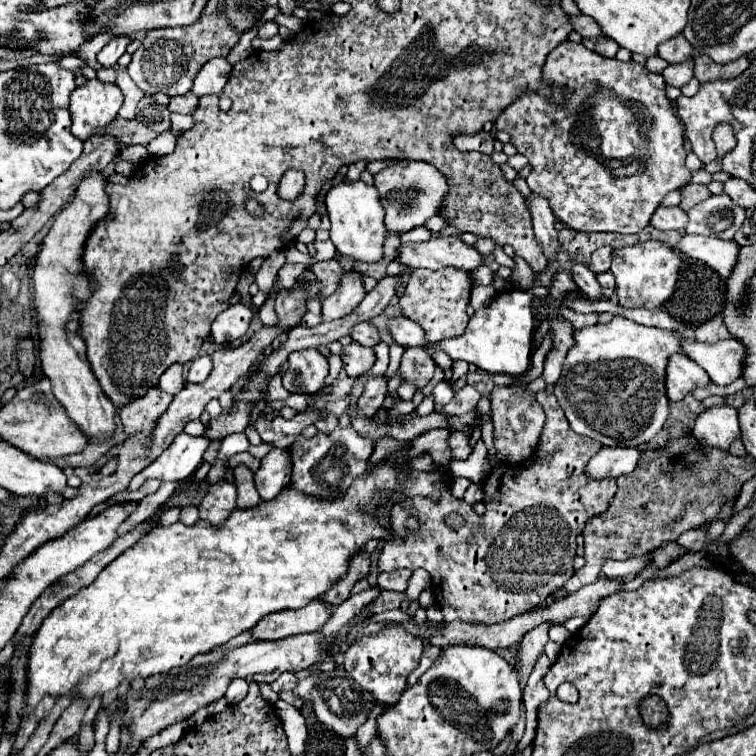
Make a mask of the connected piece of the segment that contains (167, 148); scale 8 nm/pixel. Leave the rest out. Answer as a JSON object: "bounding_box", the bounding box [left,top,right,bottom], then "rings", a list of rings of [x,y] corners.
{"bounding_box":[148,131,177,158],"rings":[[[170,131],[163,132],[148,144],[149,156],[151,158],[159,158],[173,153],[176,142],[177,138]]]}

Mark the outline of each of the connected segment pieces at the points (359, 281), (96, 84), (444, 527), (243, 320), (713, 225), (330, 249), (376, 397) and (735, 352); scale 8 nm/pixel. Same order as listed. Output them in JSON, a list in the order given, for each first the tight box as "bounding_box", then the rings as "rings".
[{"bounding_box":[323,268,363,320],"rings":[[[349,268],[339,282],[339,288],[323,300],[323,320],[337,320],[347,314],[363,300],[363,274],[355,268]]]},{"bounding_box":[71,80,123,142],"rings":[[[87,80],[71,94],[71,118],[73,134],[83,142],[99,126],[107,126],[123,104],[123,92],[115,84],[103,84],[101,80]]]},{"bounding_box":[379,390,617,622],"rings":[[[545,390],[537,392],[537,400],[539,404],[543,406],[545,410],[545,416],[547,416],[547,422],[543,426],[543,432],[541,432],[541,438],[539,438],[539,444],[537,444],[537,450],[533,452],[533,456],[529,460],[525,460],[525,464],[499,464],[497,468],[493,468],[491,476],[485,480],[485,498],[483,498],[483,504],[485,504],[485,514],[479,516],[475,514],[475,510],[463,502],[463,500],[455,500],[451,496],[451,488],[445,486],[445,494],[441,496],[441,502],[429,502],[429,498],[413,498],[413,514],[417,514],[417,518],[421,518],[421,530],[417,534],[413,534],[413,538],[409,538],[409,542],[387,542],[379,554],[379,572],[393,572],[397,568],[407,568],[407,570],[417,570],[417,568],[423,568],[431,574],[433,578],[433,594],[435,594],[435,602],[437,606],[441,608],[443,612],[443,622],[453,622],[453,620],[465,620],[465,622],[501,622],[505,618],[513,618],[515,614],[521,614],[521,612],[527,612],[527,610],[533,610],[537,606],[541,606],[547,596],[551,596],[553,592],[557,592],[573,574],[573,558],[575,558],[575,550],[577,550],[577,544],[575,544],[575,538],[577,534],[583,532],[587,520],[591,520],[593,516],[601,516],[609,502],[613,500],[615,496],[615,490],[617,490],[617,484],[615,480],[589,480],[585,478],[585,466],[589,462],[589,458],[601,448],[599,442],[593,442],[591,438],[585,438],[585,436],[579,436],[571,430],[561,406],[557,404],[557,398]]]},{"bounding_box":[211,302,253,344],"rings":[[[243,302],[239,304],[231,304],[225,312],[221,312],[213,326],[211,326],[211,340],[215,344],[233,344],[239,338],[245,336],[249,324],[251,324],[253,312],[249,306],[245,306]]]},{"bounding_box":[687,194,745,240],"rings":[[[727,194],[709,196],[707,200],[693,206],[689,212],[687,234],[717,236],[721,240],[733,240],[733,234],[745,220],[745,210],[737,206]]]},{"bounding_box":[308,240,337,268],"rings":[[[331,240],[314,242],[316,248],[316,254],[314,256],[313,262],[308,266],[311,268],[314,264],[320,261],[325,261],[334,258],[337,255],[337,249]]]},{"bounding_box":[357,374,387,416],"rings":[[[379,374],[379,376],[369,378],[367,384],[365,384],[363,394],[357,400],[359,410],[363,414],[369,414],[369,416],[375,414],[383,406],[385,396],[387,396],[387,380],[385,380],[385,374]]]},{"bounding_box":[681,338,741,386],"rings":[[[735,338],[715,344],[683,340],[681,348],[685,356],[689,356],[709,374],[713,384],[727,386],[741,376],[741,342]]]}]

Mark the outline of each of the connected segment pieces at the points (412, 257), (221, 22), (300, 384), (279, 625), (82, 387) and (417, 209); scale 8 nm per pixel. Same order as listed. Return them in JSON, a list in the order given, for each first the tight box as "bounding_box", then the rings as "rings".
[{"bounding_box":[397,236,483,272],"rings":[[[433,236],[431,240],[421,244],[401,244],[397,250],[397,260],[407,268],[457,268],[463,272],[471,272],[481,266],[483,256],[473,246],[465,246],[457,236]]]},{"bounding_box":[127,14,241,96],"rings":[[[203,14],[201,20],[191,26],[157,28],[147,32],[141,46],[133,54],[127,70],[131,80],[145,94],[159,94],[159,92],[165,92],[169,96],[187,94],[201,66],[215,56],[227,56],[231,48],[239,42],[239,38],[241,34],[231,26],[225,14]]]},{"bounding_box":[283,348,329,394],"rings":[[[317,348],[289,354],[289,370],[283,374],[285,390],[299,394],[317,394],[327,376],[329,364]]]},{"bounding_box":[251,602,331,640],"rings":[[[311,602],[301,610],[287,610],[285,614],[271,614],[253,626],[251,640],[281,640],[301,632],[315,632],[327,620],[331,612],[323,602]]]},{"bounding_box":[33,172,115,438],"rings":[[[89,172],[77,186],[73,200],[55,218],[51,230],[43,238],[33,268],[33,306],[39,322],[39,360],[43,374],[51,380],[55,398],[65,406],[69,418],[89,438],[107,438],[115,430],[115,406],[101,390],[91,364],[87,360],[87,346],[81,334],[67,334],[65,324],[81,310],[81,304],[91,298],[89,280],[83,272],[83,250],[89,232],[109,214],[109,196],[105,192],[107,178],[103,172]]]},{"bounding_box":[375,160,449,232],"rings":[[[399,160],[375,174],[375,188],[381,194],[381,204],[385,208],[385,226],[389,232],[409,232],[415,226],[423,226],[427,218],[439,214],[441,198],[449,192],[445,176],[427,162]]]}]

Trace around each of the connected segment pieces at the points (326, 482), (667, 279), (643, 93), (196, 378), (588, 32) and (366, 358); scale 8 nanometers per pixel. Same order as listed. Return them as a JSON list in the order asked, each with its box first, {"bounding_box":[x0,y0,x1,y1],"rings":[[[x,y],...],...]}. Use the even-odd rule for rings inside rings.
[{"bounding_box":[289,428,373,498],"rings":[[[335,428],[333,432],[317,432],[313,438],[299,436],[293,446],[289,446],[289,454],[293,460],[293,488],[309,496],[333,498],[341,496],[355,476],[367,470],[373,440],[359,436],[353,428]]]},{"bounding_box":[611,240,681,308],"rings":[[[657,240],[639,242],[635,246],[625,246],[613,250],[611,272],[615,276],[615,292],[619,296],[619,304],[625,308],[659,308],[675,290],[675,282],[679,276],[681,258],[673,254],[669,246]]]},{"bounding_box":[495,40,691,232],"rings":[[[565,40],[547,56],[543,78],[545,82],[565,88],[563,106],[549,104],[541,94],[525,92],[507,106],[495,122],[495,128],[507,132],[517,152],[533,166],[527,176],[531,192],[545,196],[555,218],[577,232],[641,232],[665,194],[679,190],[691,180],[691,172],[685,166],[683,126],[665,96],[663,76],[647,72],[633,60],[621,62],[617,58],[603,58],[581,44]],[[569,104],[575,106],[575,116],[567,116]]]},{"bounding_box":[187,356,211,384],"rings":[[[199,356],[191,362],[189,372],[187,372],[187,380],[201,384],[201,382],[207,380],[209,372],[211,372],[211,358],[209,356]]]},{"bounding_box":[569,16,601,38],"rings":[[[569,16],[569,24],[583,38],[597,38],[597,36],[601,36],[601,32],[597,30],[597,26],[593,26],[593,20],[591,18],[585,18],[585,16]]]},{"bounding_box":[339,342,375,376],"rings":[[[351,342],[349,346],[343,346],[339,356],[343,360],[343,370],[347,372],[347,376],[363,376],[375,364],[373,348],[365,348],[357,342]]]}]

